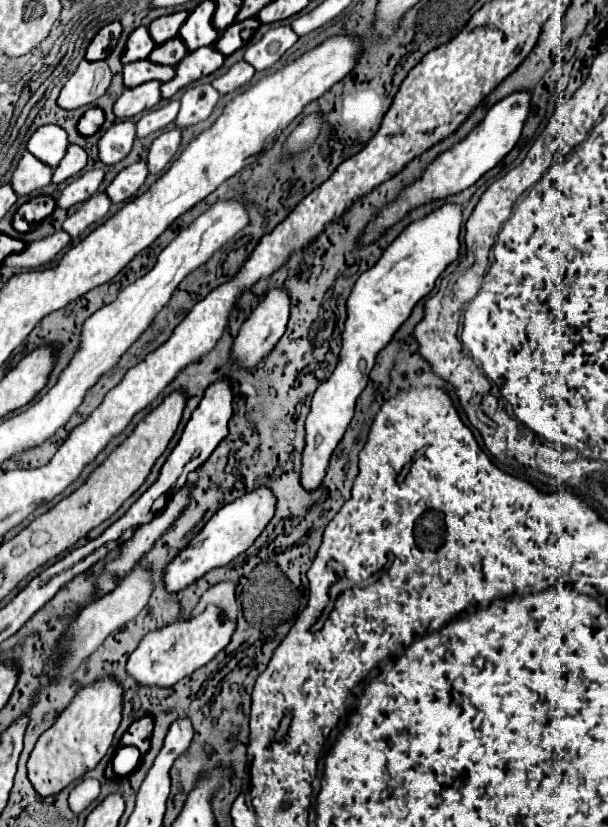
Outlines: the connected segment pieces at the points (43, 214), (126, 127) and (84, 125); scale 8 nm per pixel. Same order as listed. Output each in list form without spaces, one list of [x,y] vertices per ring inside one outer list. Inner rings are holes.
[[[36,196],[30,198],[26,204],[22,204],[14,218],[12,218],[12,226],[18,232],[28,232],[34,230],[44,218],[48,218],[54,212],[54,200],[50,196]]]
[[[118,122],[110,126],[98,140],[98,158],[102,164],[116,164],[128,156],[136,138],[134,122]]]
[[[90,108],[80,120],[78,120],[78,132],[82,136],[92,136],[98,132],[98,128],[104,124],[104,112],[100,108]]]

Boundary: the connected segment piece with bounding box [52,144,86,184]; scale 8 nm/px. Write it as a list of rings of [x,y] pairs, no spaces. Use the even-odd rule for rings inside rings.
[[[70,144],[68,150],[66,150],[66,156],[64,156],[62,162],[54,168],[52,182],[54,182],[54,184],[60,184],[60,182],[64,182],[66,178],[72,178],[74,174],[78,174],[84,166],[86,166],[86,152],[84,152],[80,146]]]

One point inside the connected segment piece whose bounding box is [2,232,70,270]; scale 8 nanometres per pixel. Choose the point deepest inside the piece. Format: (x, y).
(40, 252)

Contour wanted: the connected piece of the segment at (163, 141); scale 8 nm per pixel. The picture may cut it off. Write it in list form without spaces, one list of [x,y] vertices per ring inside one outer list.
[[[172,128],[168,132],[162,132],[148,148],[148,172],[158,174],[178,152],[180,146],[180,130]]]

